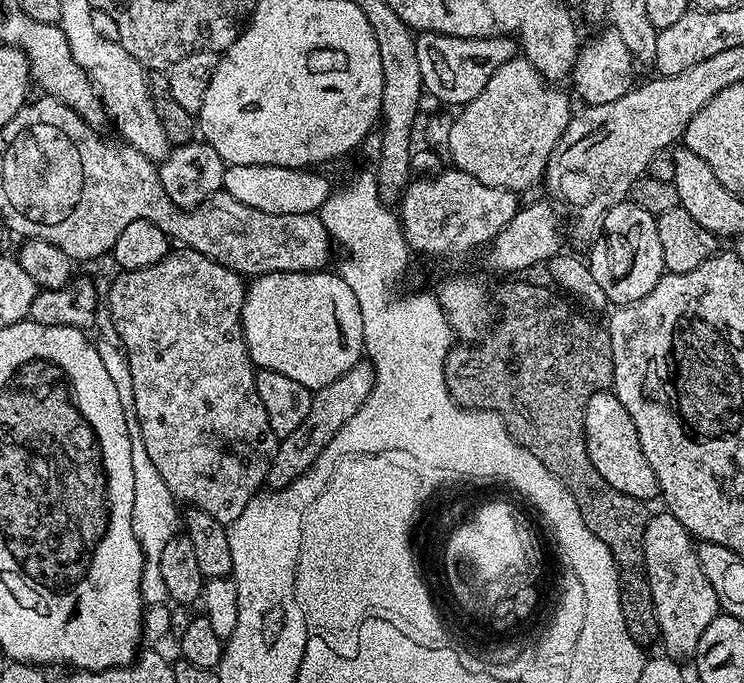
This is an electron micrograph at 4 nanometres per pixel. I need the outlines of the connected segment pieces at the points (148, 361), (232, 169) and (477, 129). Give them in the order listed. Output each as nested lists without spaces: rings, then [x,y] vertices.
[[[180,246],[177,249],[177,252],[176,249],[169,251],[168,255],[149,268],[121,271],[121,276],[109,286],[108,296],[106,292],[106,312],[112,315],[112,324],[116,327],[115,339],[128,358],[130,378],[134,386],[134,410],[138,410],[142,442],[146,442],[146,454],[150,454],[150,462],[154,462],[158,474],[162,474],[162,482],[166,482],[169,492],[177,501],[184,503],[185,500],[185,505],[206,510],[210,518],[227,526],[234,522],[234,518],[238,518],[238,514],[242,514],[242,510],[246,510],[253,496],[261,491],[262,485],[267,481],[272,459],[276,457],[278,437],[270,426],[266,406],[262,406],[262,398],[258,398],[256,393],[257,369],[248,357],[248,347],[244,341],[242,306],[246,291],[245,277],[193,248]]]
[[[230,164],[224,170],[222,191],[230,194],[230,198],[238,198],[238,202],[246,206],[254,206],[254,210],[262,210],[266,214],[319,213],[320,207],[326,203],[334,191],[334,184],[331,184],[320,172],[323,171],[269,164],[251,164],[250,166]]]
[[[515,58],[499,66],[482,92],[455,113],[446,145],[446,152],[452,155],[451,163],[486,186],[523,193],[523,188],[543,177],[550,154],[570,119],[568,100],[556,88],[559,87],[545,80],[527,59]]]

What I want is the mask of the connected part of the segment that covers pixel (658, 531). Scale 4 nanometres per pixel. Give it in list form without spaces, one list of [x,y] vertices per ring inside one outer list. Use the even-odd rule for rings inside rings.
[[[661,510],[657,516],[656,513],[649,515],[646,522],[644,572],[650,582],[650,594],[654,594],[654,606],[660,627],[659,643],[664,644],[663,655],[677,662],[691,661],[698,650],[698,638],[702,638],[702,630],[706,630],[706,626],[710,626],[710,622],[714,622],[714,618],[721,615],[722,609],[718,602],[718,593],[714,586],[710,586],[710,578],[706,578],[700,565],[694,537],[682,526],[682,522],[678,522],[678,518],[674,518],[667,510]]]

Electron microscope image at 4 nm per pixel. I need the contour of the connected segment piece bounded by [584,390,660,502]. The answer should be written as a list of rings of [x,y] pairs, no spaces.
[[[615,391],[596,392],[586,402],[584,411],[584,437],[590,462],[594,462],[594,470],[610,482],[614,490],[622,490],[622,494],[630,494],[630,498],[638,498],[645,502],[657,499],[660,483],[650,470],[650,462],[646,462],[646,454],[642,454],[642,442],[638,442],[638,430],[634,426],[634,418],[622,406]]]

